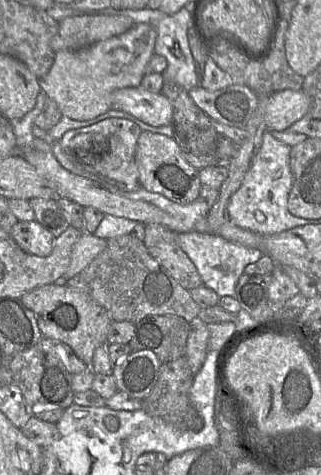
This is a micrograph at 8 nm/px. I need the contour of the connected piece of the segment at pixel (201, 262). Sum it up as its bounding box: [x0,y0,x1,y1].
[176,232,264,298]

